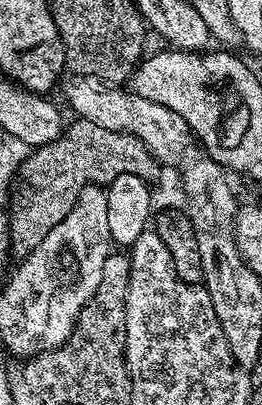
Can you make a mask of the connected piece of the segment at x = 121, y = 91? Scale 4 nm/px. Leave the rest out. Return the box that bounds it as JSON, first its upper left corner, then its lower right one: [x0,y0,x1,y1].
[63,74,192,164]

